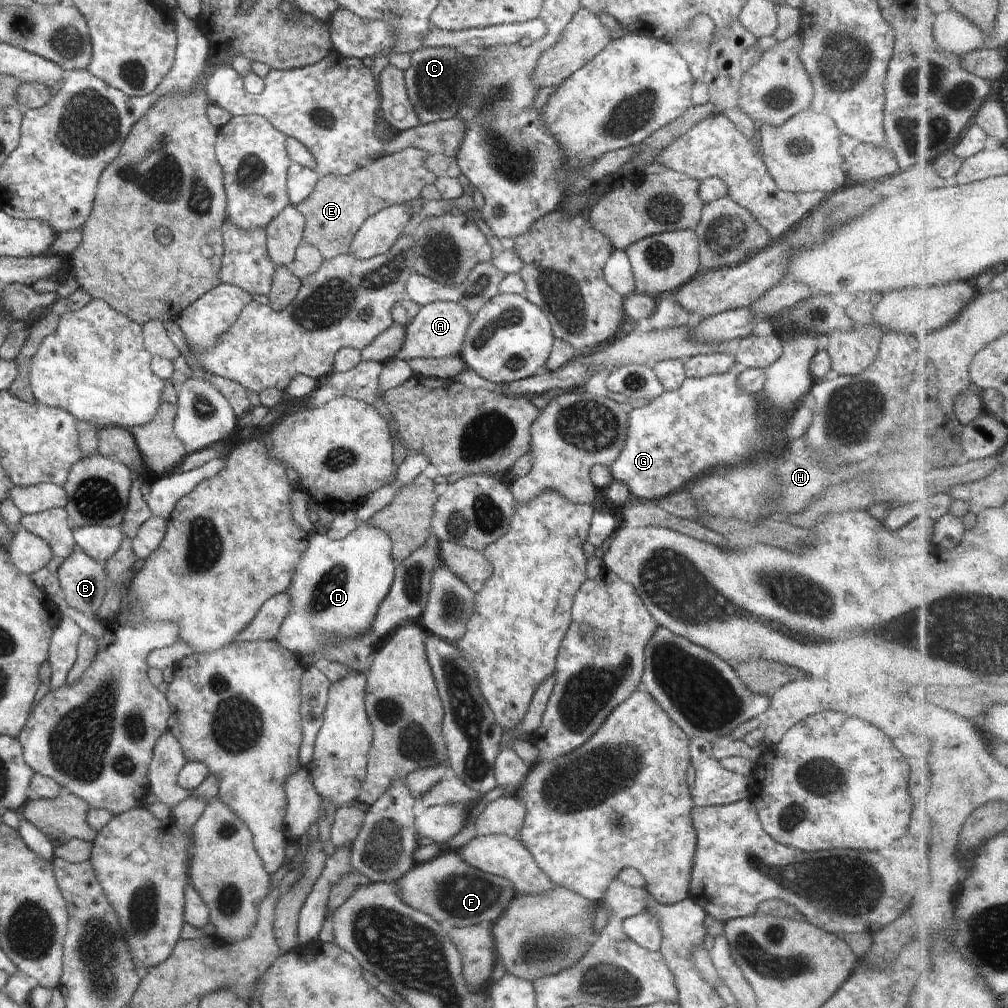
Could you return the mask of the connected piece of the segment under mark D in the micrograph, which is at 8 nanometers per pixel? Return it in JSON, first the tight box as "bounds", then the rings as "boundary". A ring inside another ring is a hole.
{"bounds":[275,521,395,658],"boundary":[[[368,521],[358,523],[357,528],[343,540],[332,541],[326,535],[312,534],[309,546],[293,573],[292,582],[286,590],[290,598],[288,616],[282,620],[275,640],[289,652],[303,658],[303,654],[324,650],[328,642],[336,638],[366,638],[376,620],[378,608],[390,591],[395,577],[392,559],[392,542],[379,528]]]}

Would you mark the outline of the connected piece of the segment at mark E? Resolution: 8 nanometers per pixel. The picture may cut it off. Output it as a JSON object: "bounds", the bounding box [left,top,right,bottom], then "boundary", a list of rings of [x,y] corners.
{"bounds":[295,147,438,259],"boundary":[[[409,147],[384,155],[349,176],[334,173],[320,176],[312,194],[295,206],[305,219],[304,243],[318,248],[324,259],[349,255],[354,236],[368,218],[386,208],[421,198],[422,188],[435,184],[438,177],[426,166],[428,156],[430,153],[420,148]]]}

